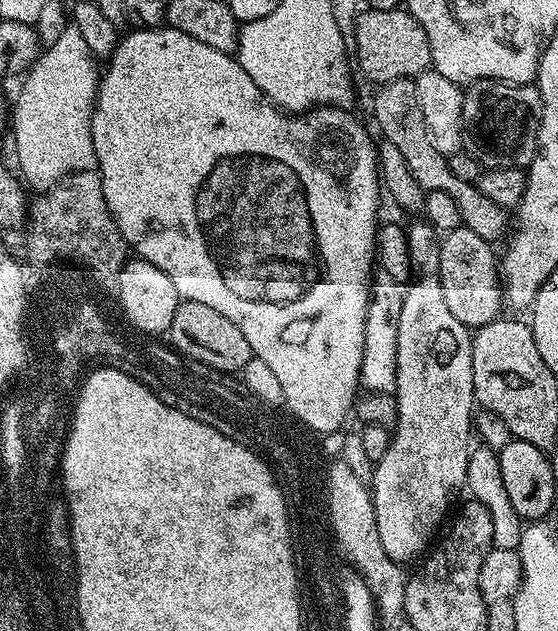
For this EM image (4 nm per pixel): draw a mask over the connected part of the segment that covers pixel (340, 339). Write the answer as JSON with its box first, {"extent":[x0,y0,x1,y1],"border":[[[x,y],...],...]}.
{"extent":[91,27,381,435],"border":[[[135,27],[130,31],[132,33],[124,32],[120,36],[119,44],[116,45],[111,60],[106,62],[105,68],[102,70],[99,78],[99,92],[95,94],[95,110],[91,116],[91,134],[93,135],[93,151],[95,152],[97,172],[103,181],[105,203],[109,207],[109,211],[121,231],[121,235],[127,240],[128,246],[134,252],[135,249],[139,252],[136,254],[142,260],[153,263],[153,267],[165,271],[165,275],[169,275],[169,279],[173,279],[173,287],[177,287],[177,291],[182,300],[192,301],[193,303],[205,303],[205,307],[213,307],[213,311],[218,311],[220,315],[225,315],[225,319],[230,319],[231,322],[237,323],[237,328],[240,329],[241,335],[245,335],[245,339],[249,342],[249,347],[254,357],[263,360],[273,370],[277,383],[281,383],[281,391],[285,391],[286,408],[291,408],[289,413],[295,421],[302,422],[308,429],[314,430],[319,435],[333,432],[346,419],[347,413],[349,417],[357,400],[357,394],[361,389],[359,372],[361,371],[363,348],[365,347],[367,305],[371,302],[373,262],[376,260],[375,235],[377,232],[377,222],[380,220],[378,217],[379,193],[381,197],[381,166],[376,142],[374,140],[371,142],[371,137],[367,134],[366,127],[353,114],[347,113],[351,111],[348,111],[346,108],[316,107],[298,115],[292,115],[280,109],[279,106],[273,104],[263,94],[261,87],[257,87],[257,83],[253,83],[253,79],[249,79],[249,75],[245,75],[245,71],[240,67],[238,60],[232,54],[222,53],[221,51],[215,50],[214,47],[208,47],[206,43],[200,43],[198,39],[193,39],[193,35],[185,35],[185,31],[177,31],[170,27],[156,27],[153,29]]]}

